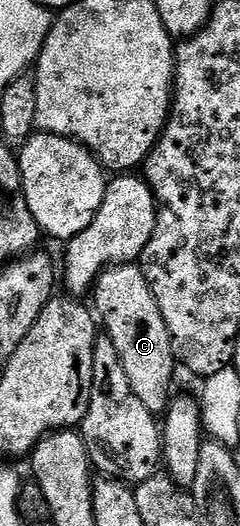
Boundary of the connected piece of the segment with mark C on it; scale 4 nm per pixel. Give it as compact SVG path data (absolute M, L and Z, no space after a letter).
M137 264L110 266L97 277L97 285L91 291L92 298L104 333L119 351L119 360L123 360L123 372L127 372L135 396L139 396L147 412L164 415L169 409L169 389L173 386L173 373L179 370L179 363L173 354L163 312L159 312L159 304L155 304L155 296L147 284L147 276L143 276Z

